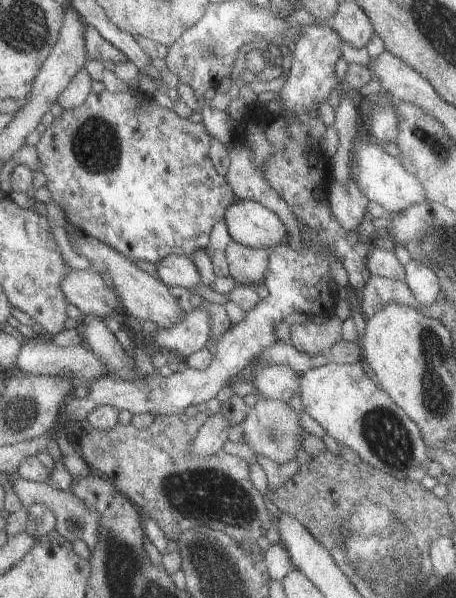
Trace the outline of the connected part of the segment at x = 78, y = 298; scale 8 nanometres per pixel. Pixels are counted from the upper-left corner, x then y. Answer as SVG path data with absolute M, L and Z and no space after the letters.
M71 270L59 282L59 290L67 304L73 304L83 316L121 316L119 300L113 290L105 288L101 274L91 270Z

